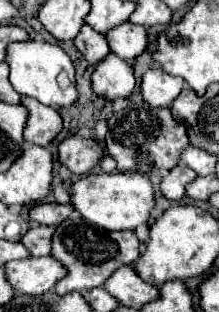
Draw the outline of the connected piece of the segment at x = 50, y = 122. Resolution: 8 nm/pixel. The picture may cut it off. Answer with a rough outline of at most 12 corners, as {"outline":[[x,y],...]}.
{"outline":[[22,98],[26,142],[48,146],[62,130],[58,110]]}

